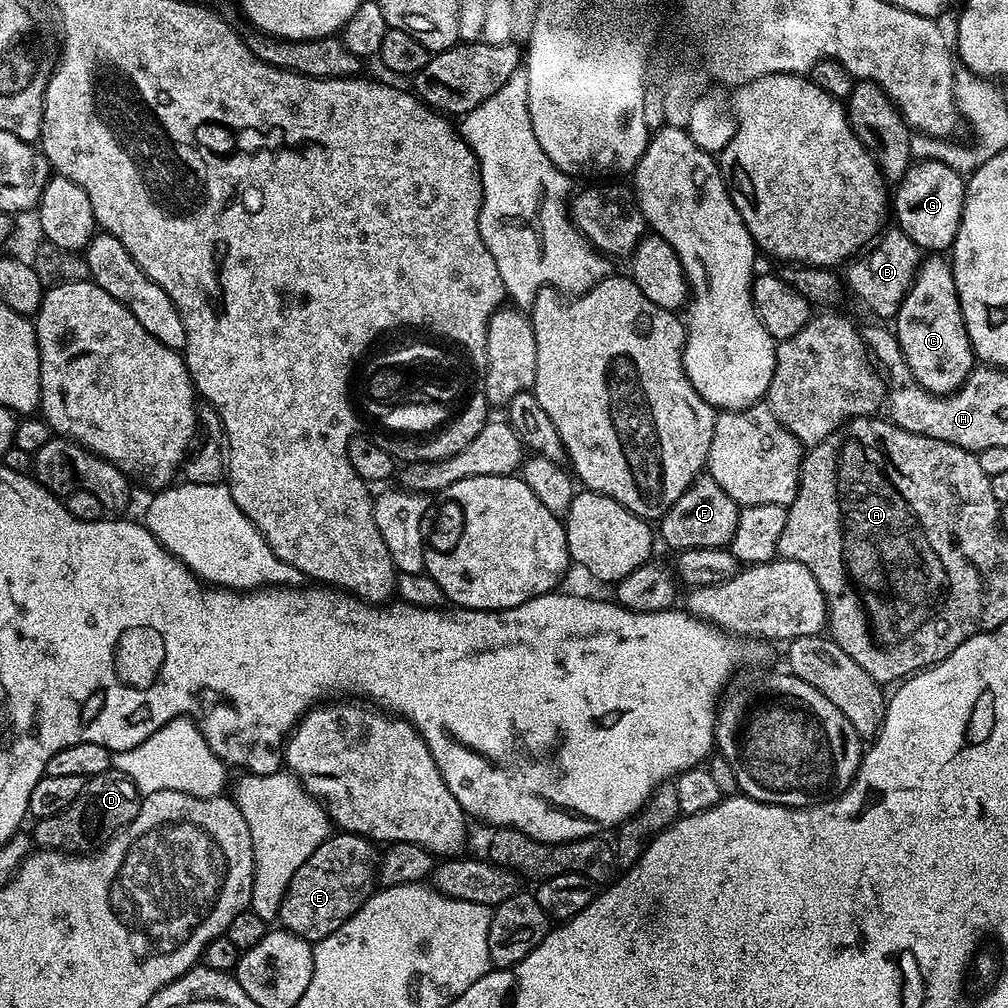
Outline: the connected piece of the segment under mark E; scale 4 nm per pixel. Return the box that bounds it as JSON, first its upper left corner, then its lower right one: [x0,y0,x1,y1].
[280,830,378,942]

